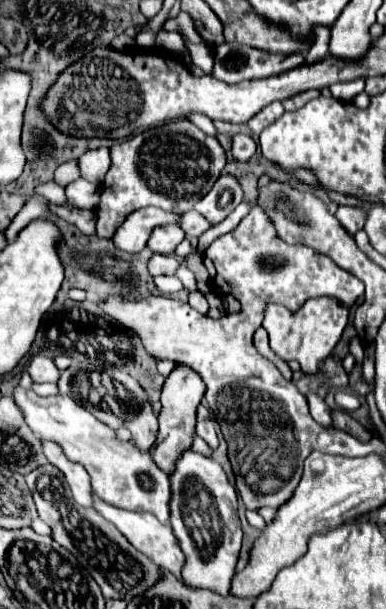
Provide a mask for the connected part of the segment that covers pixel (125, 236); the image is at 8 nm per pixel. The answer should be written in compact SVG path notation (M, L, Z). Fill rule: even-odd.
M152 207L140 209L128 215L128 219L112 235L112 241L118 249L126 253L140 253L156 225L166 225L168 221L176 223L178 219L180 219L178 213L164 213L162 209L152 209Z

